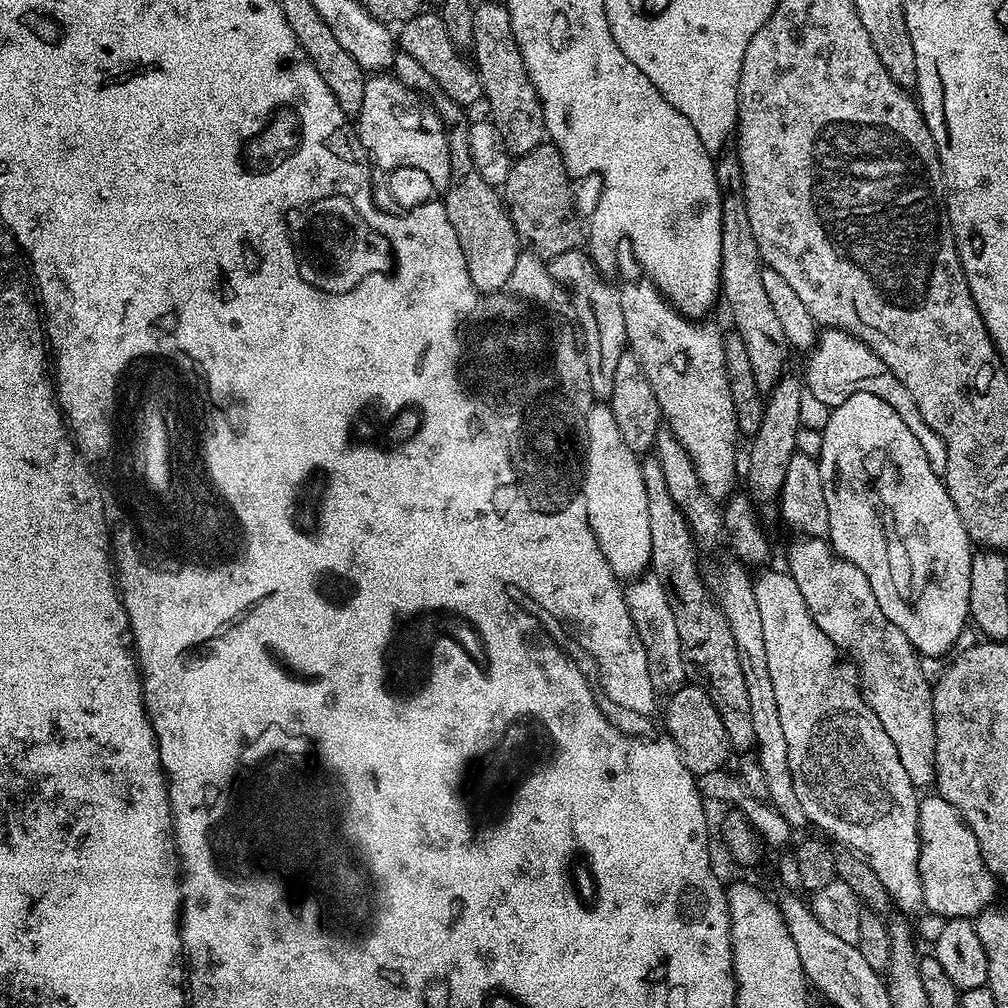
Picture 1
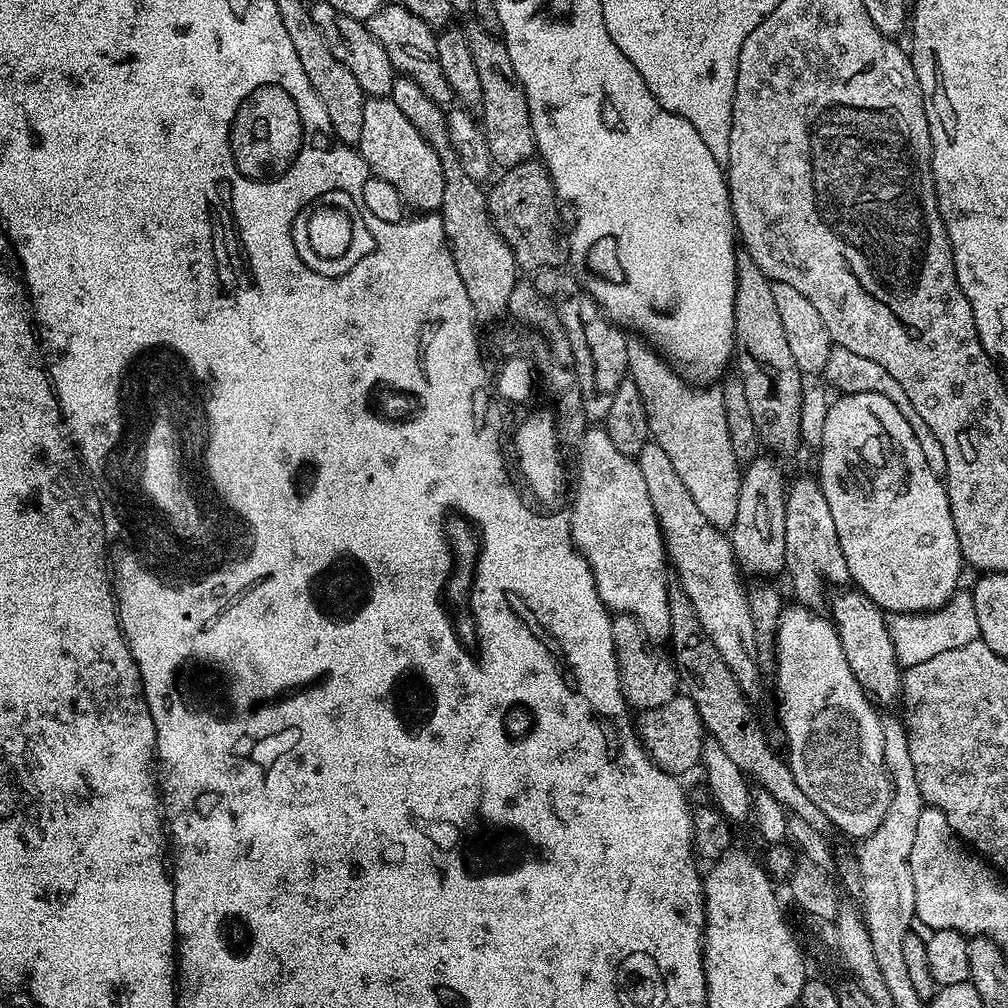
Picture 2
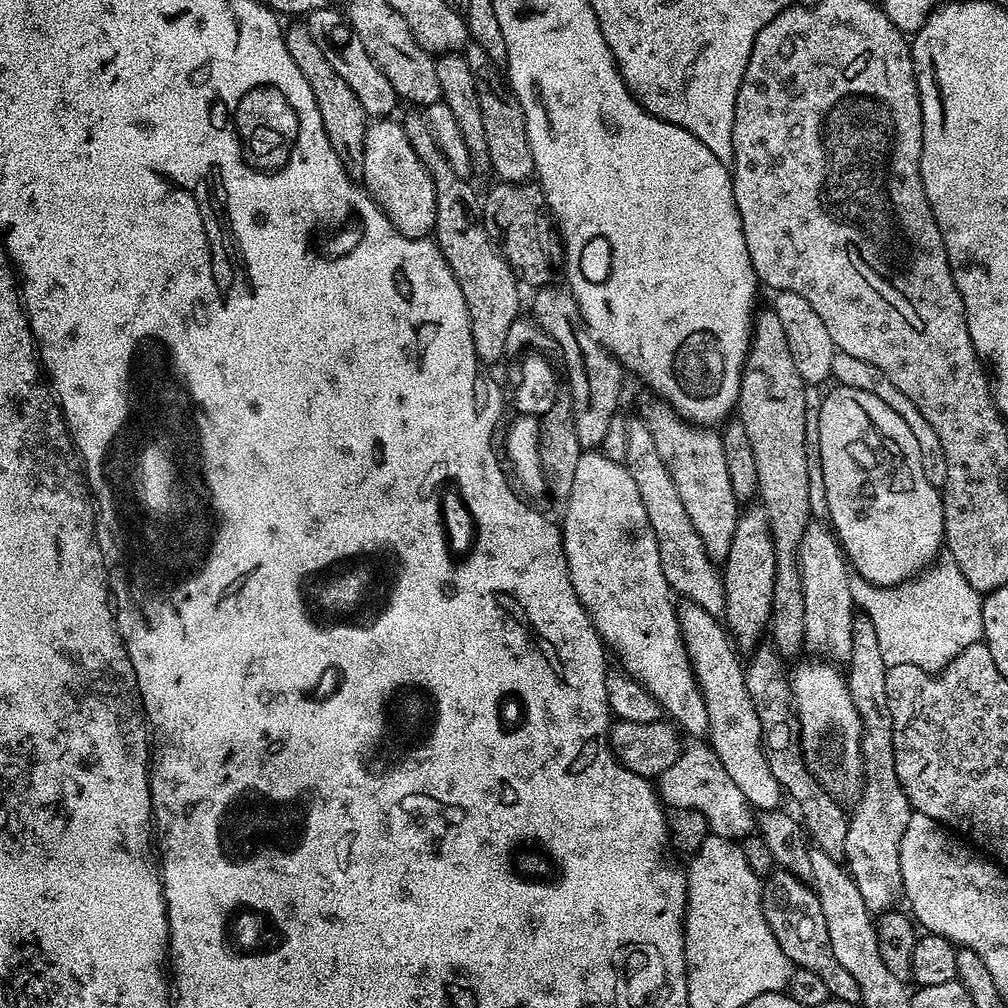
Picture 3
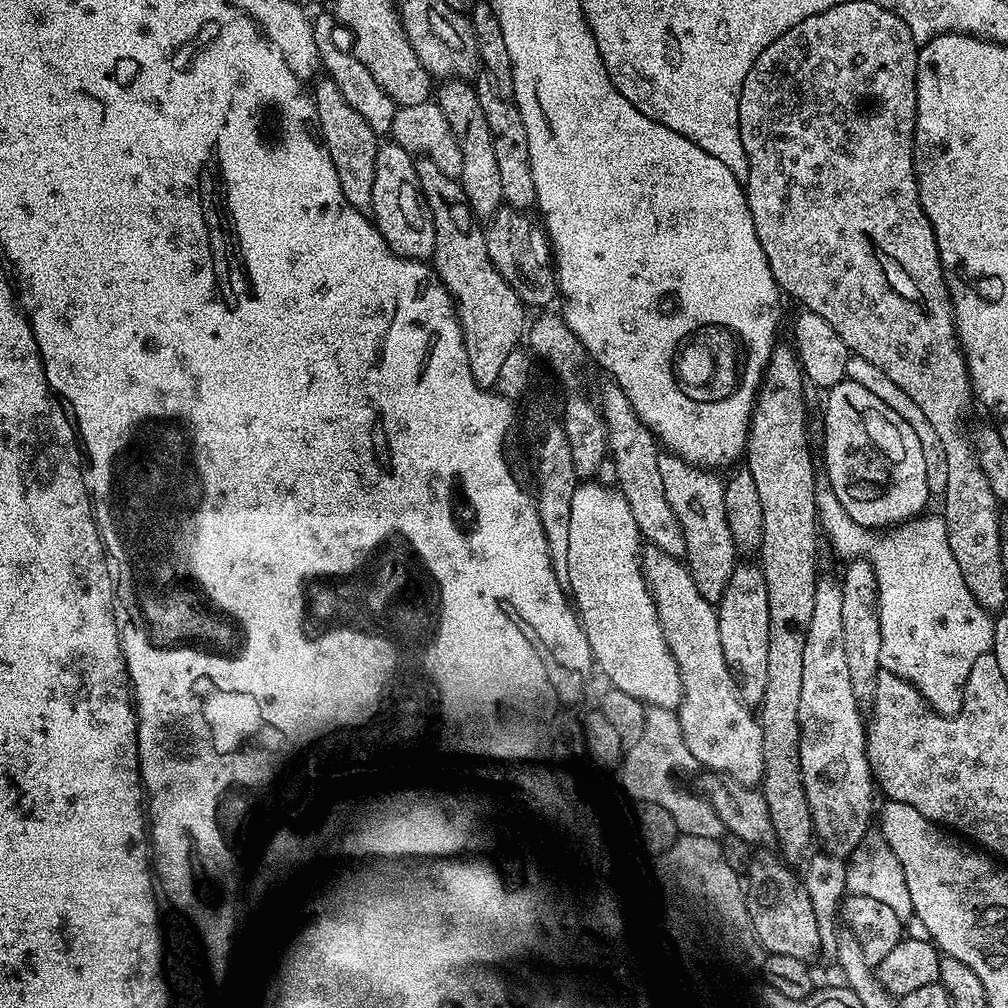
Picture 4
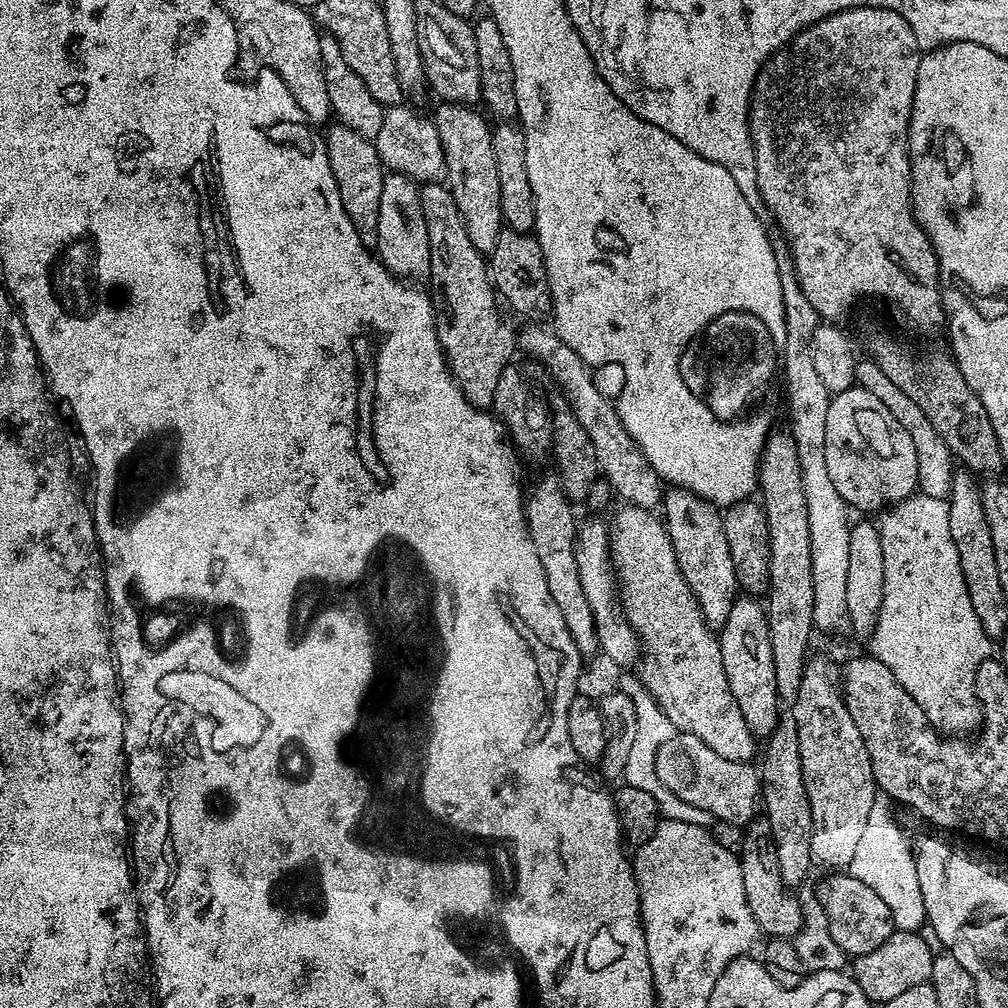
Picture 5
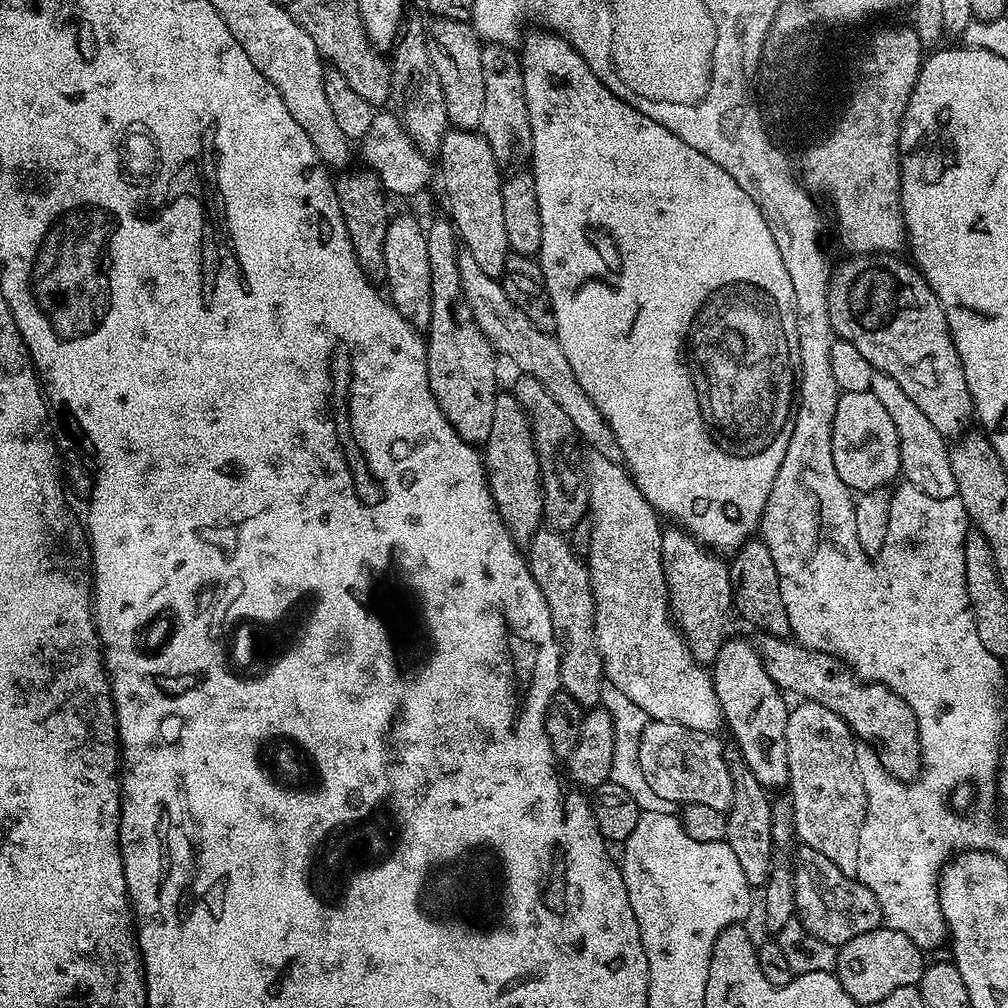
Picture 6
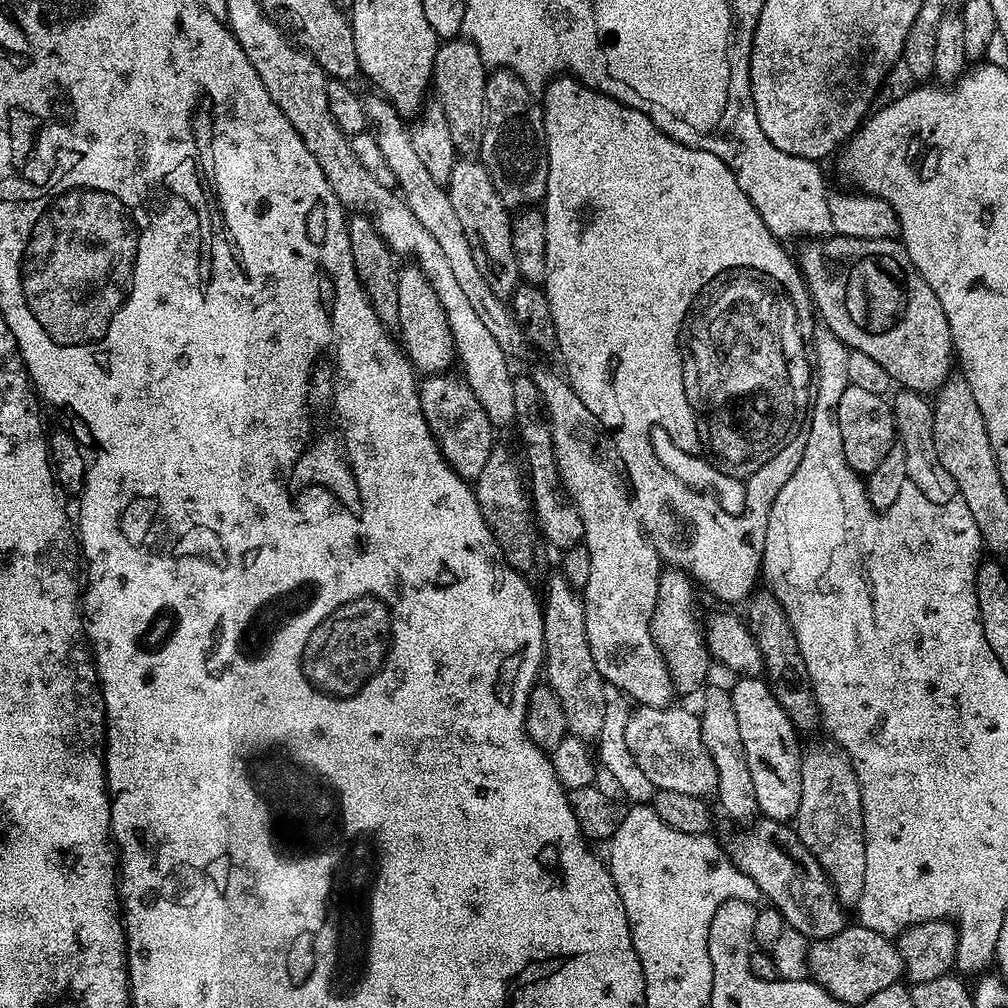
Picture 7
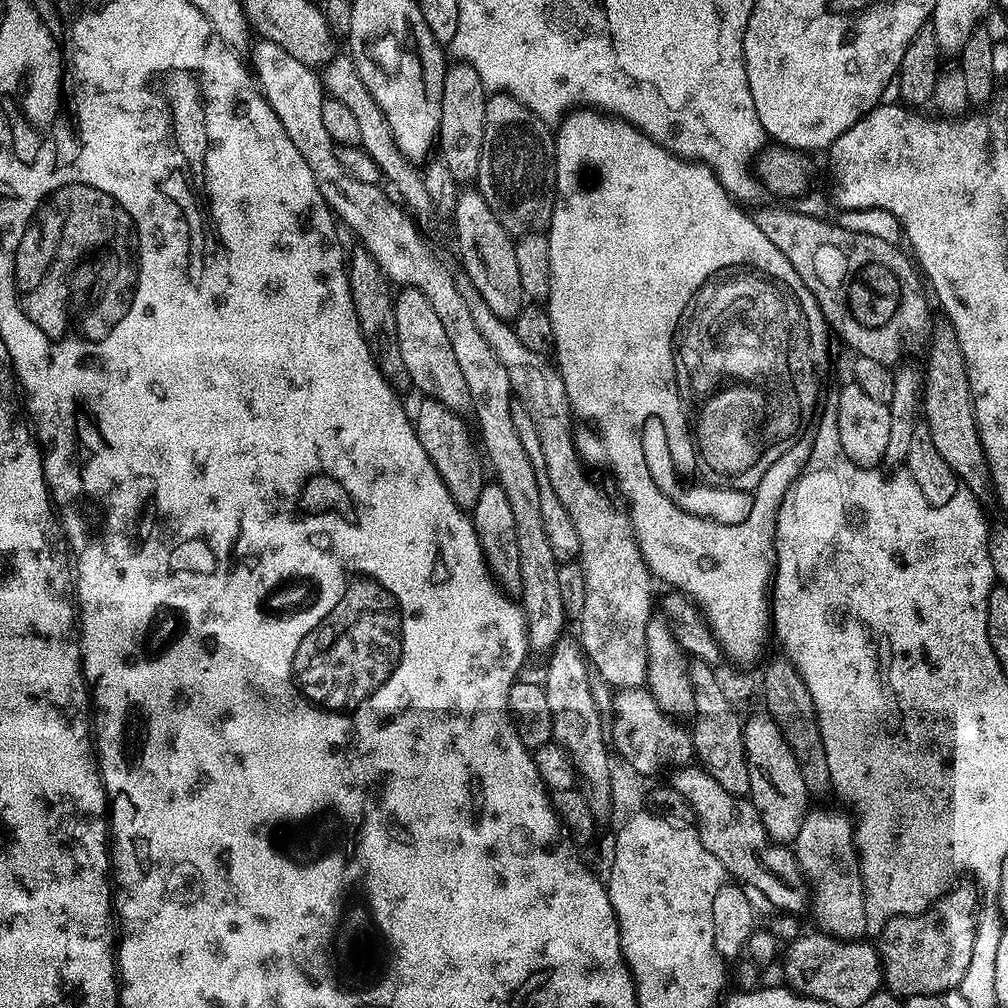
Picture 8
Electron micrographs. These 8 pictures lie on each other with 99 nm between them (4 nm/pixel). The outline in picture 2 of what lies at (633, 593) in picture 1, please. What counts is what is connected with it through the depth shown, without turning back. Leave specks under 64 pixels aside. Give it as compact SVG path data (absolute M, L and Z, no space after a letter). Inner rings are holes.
M632 615L612 616L612 633L616 647L616 661L620 667L620 689L629 709L645 712L654 706L666 706L678 694L678 673L667 655L651 652L649 641L639 622Z

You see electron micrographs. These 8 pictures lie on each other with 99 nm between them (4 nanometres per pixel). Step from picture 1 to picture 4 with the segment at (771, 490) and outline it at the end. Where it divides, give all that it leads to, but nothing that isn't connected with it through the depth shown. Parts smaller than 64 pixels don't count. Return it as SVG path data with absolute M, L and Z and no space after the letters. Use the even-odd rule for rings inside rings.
M737 563L725 594L719 600L716 617L722 638L722 652L740 686L740 697L749 706L759 705L768 685L766 654L770 654L770 598L764 570L759 563Z

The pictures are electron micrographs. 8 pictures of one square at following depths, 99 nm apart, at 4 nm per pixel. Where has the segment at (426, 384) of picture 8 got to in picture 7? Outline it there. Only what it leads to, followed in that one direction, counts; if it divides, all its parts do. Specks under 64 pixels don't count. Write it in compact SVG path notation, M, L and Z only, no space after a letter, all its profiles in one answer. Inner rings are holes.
M415 266L401 267L398 271L398 340L408 361L420 374L444 374L453 367L456 360L456 347L450 334L450 322L446 322L446 312L438 302L438 294L430 282L426 282L426 274Z

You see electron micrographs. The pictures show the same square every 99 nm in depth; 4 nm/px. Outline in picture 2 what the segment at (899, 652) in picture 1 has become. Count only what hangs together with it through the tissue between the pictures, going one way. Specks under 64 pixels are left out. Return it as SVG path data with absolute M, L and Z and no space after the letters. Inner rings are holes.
M851 591L833 598L830 620L836 626L842 650L846 654L846 662L850 662L850 670L856 676L856 681L881 705L888 704L900 696L902 675L902 665L894 654L894 642L890 642L888 620L885 613L871 603L863 592Z

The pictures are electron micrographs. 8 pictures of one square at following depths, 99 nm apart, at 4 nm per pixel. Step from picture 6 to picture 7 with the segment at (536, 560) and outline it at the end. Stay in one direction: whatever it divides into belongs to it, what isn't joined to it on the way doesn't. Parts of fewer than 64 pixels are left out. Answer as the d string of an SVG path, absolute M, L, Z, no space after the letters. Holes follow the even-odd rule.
M555 574L548 580L548 589L542 592L542 611L544 613L544 655L546 657L542 668L546 673L548 672L548 680L546 680L547 687L554 690L554 694L558 698L558 702L562 702L562 714L566 714L566 726L568 727L571 735L577 736L582 740L589 742L595 742L600 737L600 731L602 730L602 717L606 715L606 694L604 693L605 679L600 675L598 666L594 666L594 654L590 654L590 642L586 638L586 614L584 613L584 597L577 589L570 586L570 582L563 574Z

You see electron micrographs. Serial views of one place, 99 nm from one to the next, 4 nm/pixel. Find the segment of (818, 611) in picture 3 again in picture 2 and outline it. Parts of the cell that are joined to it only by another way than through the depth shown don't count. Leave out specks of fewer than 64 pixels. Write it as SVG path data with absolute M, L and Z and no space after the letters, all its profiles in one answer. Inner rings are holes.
M815 475L800 476L796 481L789 483L786 488L784 502L786 510L786 558L784 566L786 576L792 579L792 588L796 591L795 599L799 603L813 609L819 609L824 600L824 580L828 584L849 583L846 554L842 554L842 546L838 542L838 530L834 530L834 518L830 514L830 505L826 502L826 494L822 494L820 481Z

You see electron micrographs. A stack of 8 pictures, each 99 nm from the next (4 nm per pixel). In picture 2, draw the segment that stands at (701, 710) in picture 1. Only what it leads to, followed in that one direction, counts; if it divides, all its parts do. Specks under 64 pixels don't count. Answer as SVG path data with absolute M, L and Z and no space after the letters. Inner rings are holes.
M677 694L666 706L654 706L654 710L646 710L637 715L636 724L634 723L634 732L638 737L648 757L664 772L668 772L674 777L683 777L688 771L697 767L701 763L704 755L704 744L706 741L706 731L700 721L700 715L696 709L696 704L691 696L687 694Z

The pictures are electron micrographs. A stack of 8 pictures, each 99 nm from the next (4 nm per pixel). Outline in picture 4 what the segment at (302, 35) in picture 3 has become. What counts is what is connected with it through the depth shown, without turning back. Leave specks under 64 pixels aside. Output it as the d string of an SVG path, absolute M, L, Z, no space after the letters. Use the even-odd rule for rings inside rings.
M320 78L315 81L314 103L316 105L315 123L318 125L318 136L330 158L334 162L334 170L338 174L338 186L342 186L342 194L350 206L362 213L367 213L372 206L374 194L374 170L376 169L376 150L378 134L366 126L366 118L342 98L342 90L334 81Z

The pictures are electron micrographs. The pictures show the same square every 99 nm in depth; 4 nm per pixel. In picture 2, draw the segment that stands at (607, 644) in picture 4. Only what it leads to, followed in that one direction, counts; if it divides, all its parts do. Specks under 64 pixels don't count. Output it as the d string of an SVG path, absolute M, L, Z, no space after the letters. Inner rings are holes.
M590 426L585 429L576 455L578 455L579 470L576 496L570 508L572 543L591 567L595 588L609 611L634 616L649 641L662 639L665 641L672 631L668 598L670 583L668 584L666 580L668 563L663 536L653 506L650 505L650 496L639 463L633 457L626 456L616 449L602 426Z

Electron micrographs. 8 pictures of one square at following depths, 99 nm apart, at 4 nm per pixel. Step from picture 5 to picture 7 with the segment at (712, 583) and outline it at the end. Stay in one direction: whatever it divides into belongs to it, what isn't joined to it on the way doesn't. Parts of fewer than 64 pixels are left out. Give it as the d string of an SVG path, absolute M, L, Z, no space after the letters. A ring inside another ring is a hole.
M667 567L659 578L658 598L655 599L654 614L651 616L651 636L668 663L673 677L688 684L690 693L697 694L705 687L705 680L712 659L705 645L703 625L696 610L695 581L683 569Z

